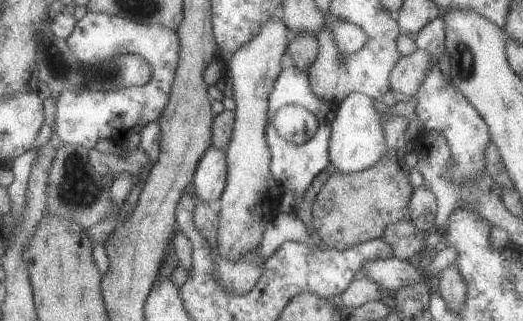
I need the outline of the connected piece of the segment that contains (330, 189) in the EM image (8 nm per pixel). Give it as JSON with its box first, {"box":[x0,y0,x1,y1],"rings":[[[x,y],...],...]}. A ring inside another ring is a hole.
{"box":[312,113,413,250],"rings":[[[381,113],[381,129],[387,145],[385,155],[360,172],[329,174],[312,203],[312,229],[327,248],[344,250],[364,241],[381,238],[389,223],[409,220],[408,201],[413,193],[409,184],[409,168],[403,157],[409,139],[406,135],[407,118],[395,113]]]}

